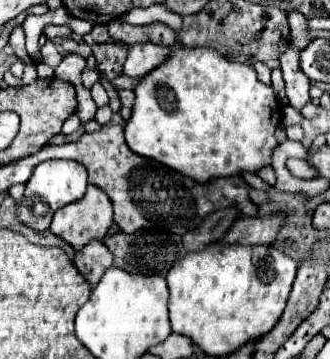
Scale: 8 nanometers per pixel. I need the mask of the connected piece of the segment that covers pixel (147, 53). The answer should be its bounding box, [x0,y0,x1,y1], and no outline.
[122,43,170,77]

